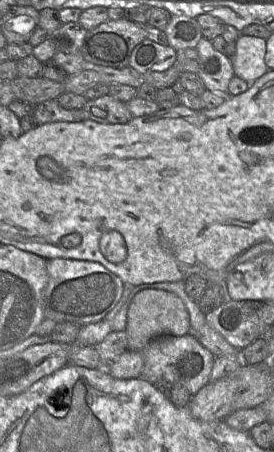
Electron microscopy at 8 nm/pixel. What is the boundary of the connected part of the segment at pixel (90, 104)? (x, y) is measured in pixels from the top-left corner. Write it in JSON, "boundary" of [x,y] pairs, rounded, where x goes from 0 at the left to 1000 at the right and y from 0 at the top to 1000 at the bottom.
{"boundary":[[[394,208],[321,221],[299,243],[310,263],[376,274],[456,274],[485,261],[460,228]]]}

